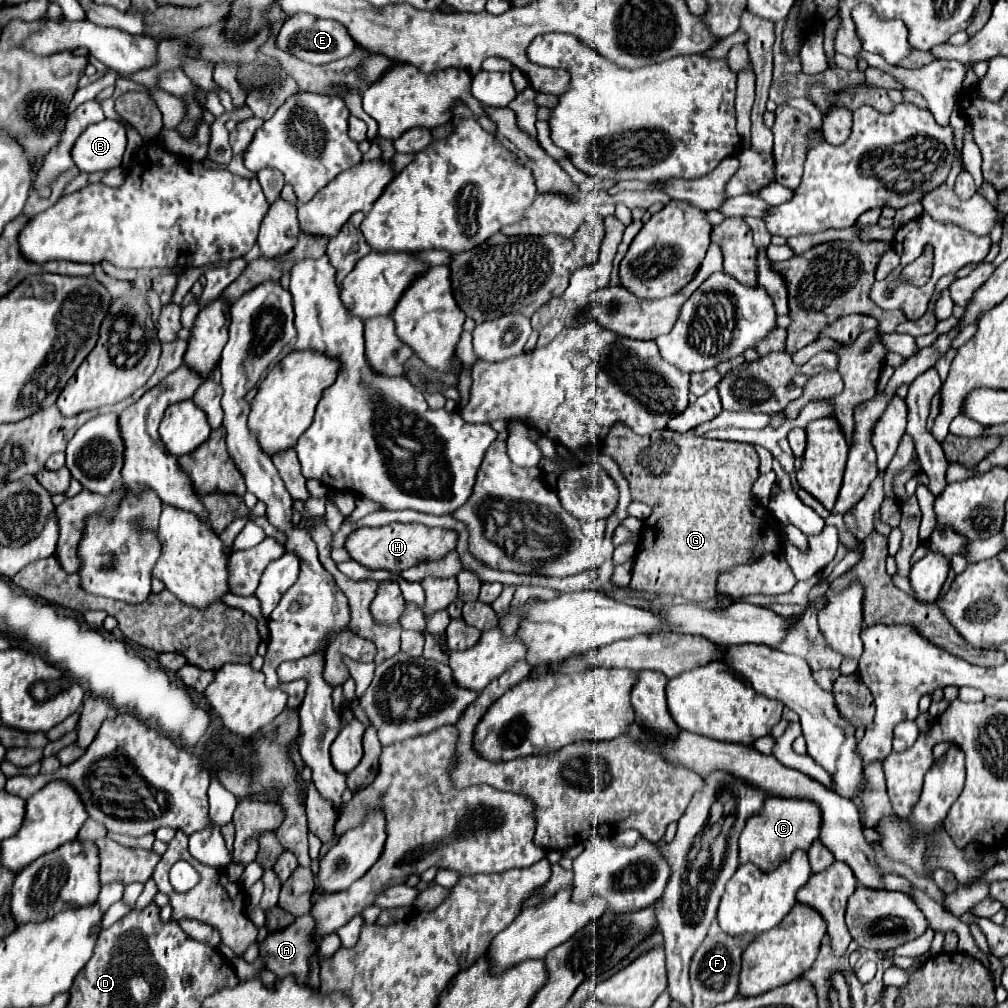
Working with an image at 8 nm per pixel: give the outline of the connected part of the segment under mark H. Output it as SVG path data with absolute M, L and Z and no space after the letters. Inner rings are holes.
M387 524L379 528L361 528L355 530L347 542L345 550L351 554L351 558L367 568L385 568L389 572L401 574L403 570L427 562L427 560L439 560L457 546L457 532L445 530L445 528L429 528L421 524Z

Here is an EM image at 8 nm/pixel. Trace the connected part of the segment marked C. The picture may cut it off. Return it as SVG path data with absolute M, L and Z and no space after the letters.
M769 796L763 810L751 816L739 836L739 862L751 862L763 872L773 872L793 850L809 850L813 840L819 836L821 812L809 800L789 800Z

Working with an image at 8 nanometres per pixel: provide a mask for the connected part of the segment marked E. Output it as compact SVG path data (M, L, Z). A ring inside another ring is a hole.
M293 14L287 18L283 28L279 30L277 48L285 50L287 54L291 54L303 62L309 62L309 64L327 64L327 62L349 56L355 48L355 42L349 36L347 28L335 20L313 18L311 14Z

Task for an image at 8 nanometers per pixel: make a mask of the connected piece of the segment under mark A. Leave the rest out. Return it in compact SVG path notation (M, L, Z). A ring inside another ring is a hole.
M305 914L295 918L287 928L269 932L263 942L257 942L265 968L277 978L295 974L297 982L307 982L309 956L317 952L317 942L309 936L311 930L313 918Z

